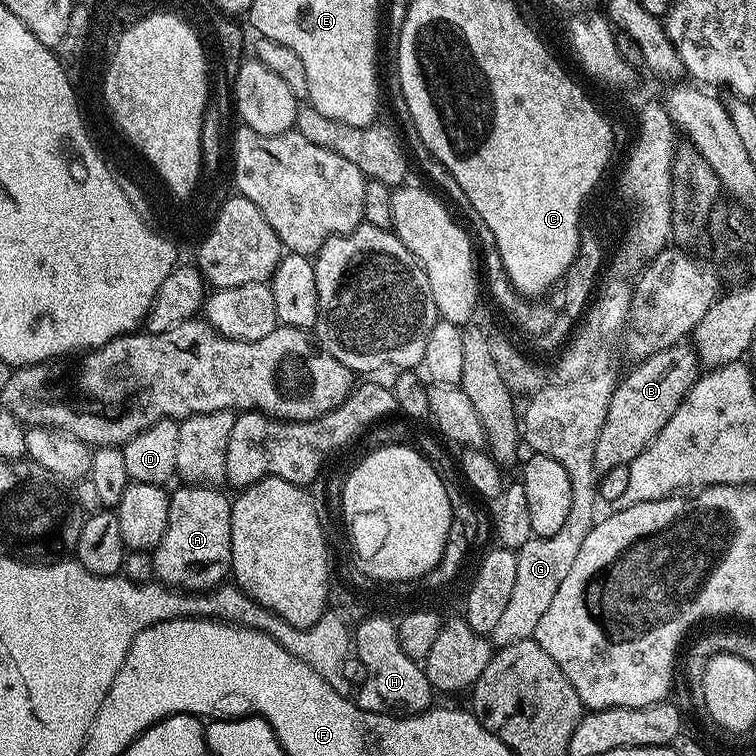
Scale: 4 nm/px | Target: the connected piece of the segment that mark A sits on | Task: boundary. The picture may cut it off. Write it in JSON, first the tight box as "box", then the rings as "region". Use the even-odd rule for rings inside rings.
{"box":[150,483,232,592],"region":[[[181,483],[179,487],[173,487],[168,497],[166,534],[150,553],[155,579],[181,592],[208,592],[225,583],[232,571],[232,500],[224,497],[220,488],[207,488],[205,484]]]}

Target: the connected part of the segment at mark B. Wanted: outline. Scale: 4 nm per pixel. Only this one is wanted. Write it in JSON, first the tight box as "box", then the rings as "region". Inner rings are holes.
{"box":[595,342,702,474],"region":[[[681,342],[658,350],[653,356],[643,357],[637,364],[640,364],[637,368],[626,372],[620,383],[616,385],[613,397],[610,398],[606,420],[600,430],[595,448],[595,468],[600,474],[609,472],[614,466],[629,465],[634,458],[638,458],[638,454],[642,454],[642,450],[646,450],[646,446],[650,446],[650,442],[654,442],[654,438],[660,433],[662,426],[666,426],[666,422],[670,422],[670,418],[674,418],[674,410],[678,410],[678,406],[686,398],[686,394],[702,374],[702,365],[696,356],[696,349],[688,342]]]}

